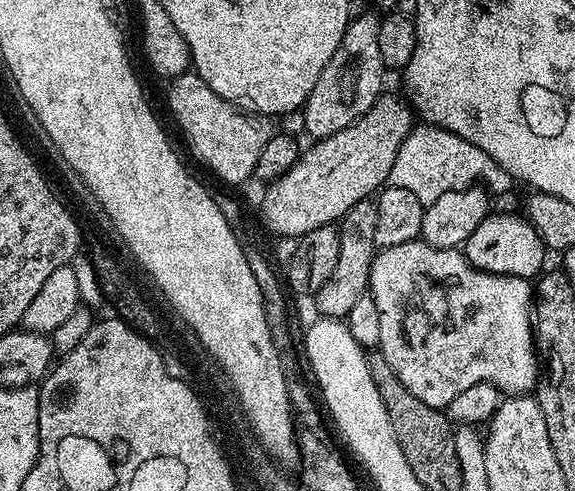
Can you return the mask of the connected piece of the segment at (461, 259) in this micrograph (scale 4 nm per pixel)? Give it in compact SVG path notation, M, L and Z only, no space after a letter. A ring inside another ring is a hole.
M417 238L406 244L394 245L393 248L377 250L375 257L372 258L368 290L374 305L378 305L378 313L382 317L379 354L384 355L386 361L390 361L390 369L394 369L398 381L402 381L402 385L406 385L406 389L410 389L410 393L414 393L414 397L418 397L418 401L426 401L426 405L444 409L447 408L450 401L454 401L454 397L458 397L458 393L466 393L466 389L470 389L470 385L479 383L492 383L508 397L535 392L538 382L538 352L534 342L534 287L529 280L513 275L495 275L480 271L477 267L472 266L463 250L455 247L438 249ZM440 271L452 271L452 283L443 283L440 280Z

